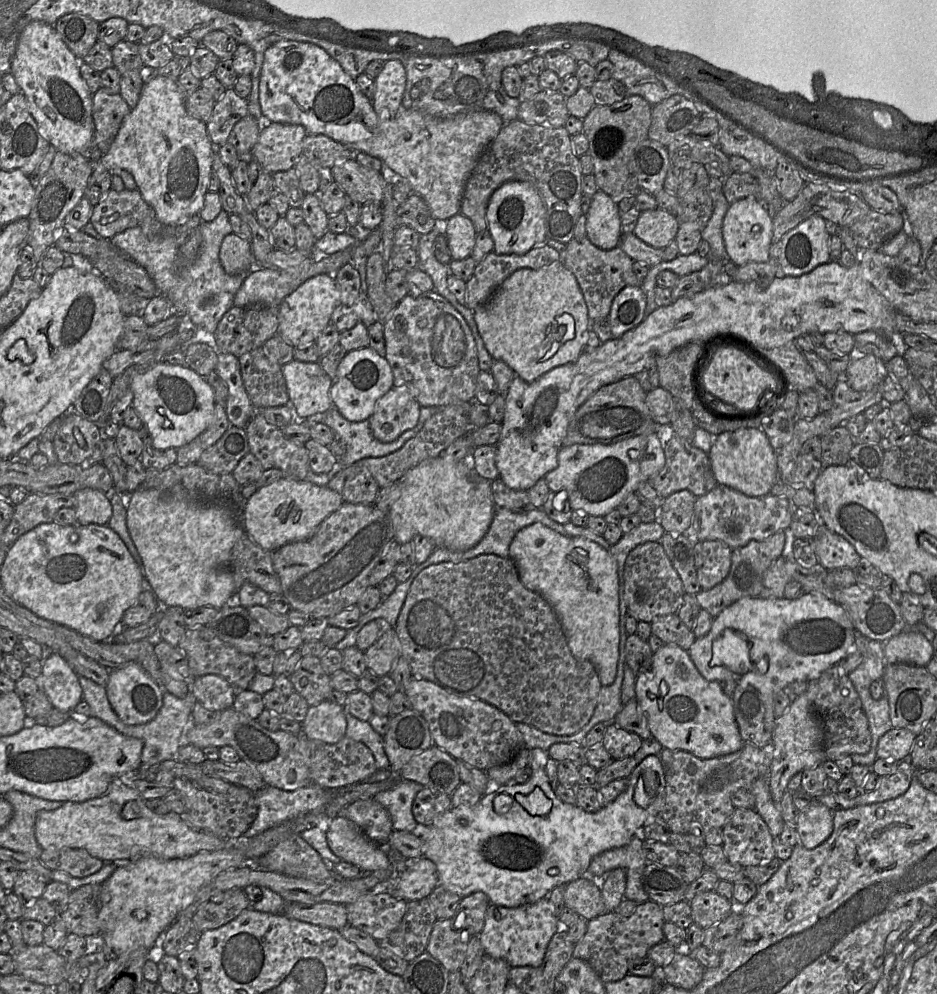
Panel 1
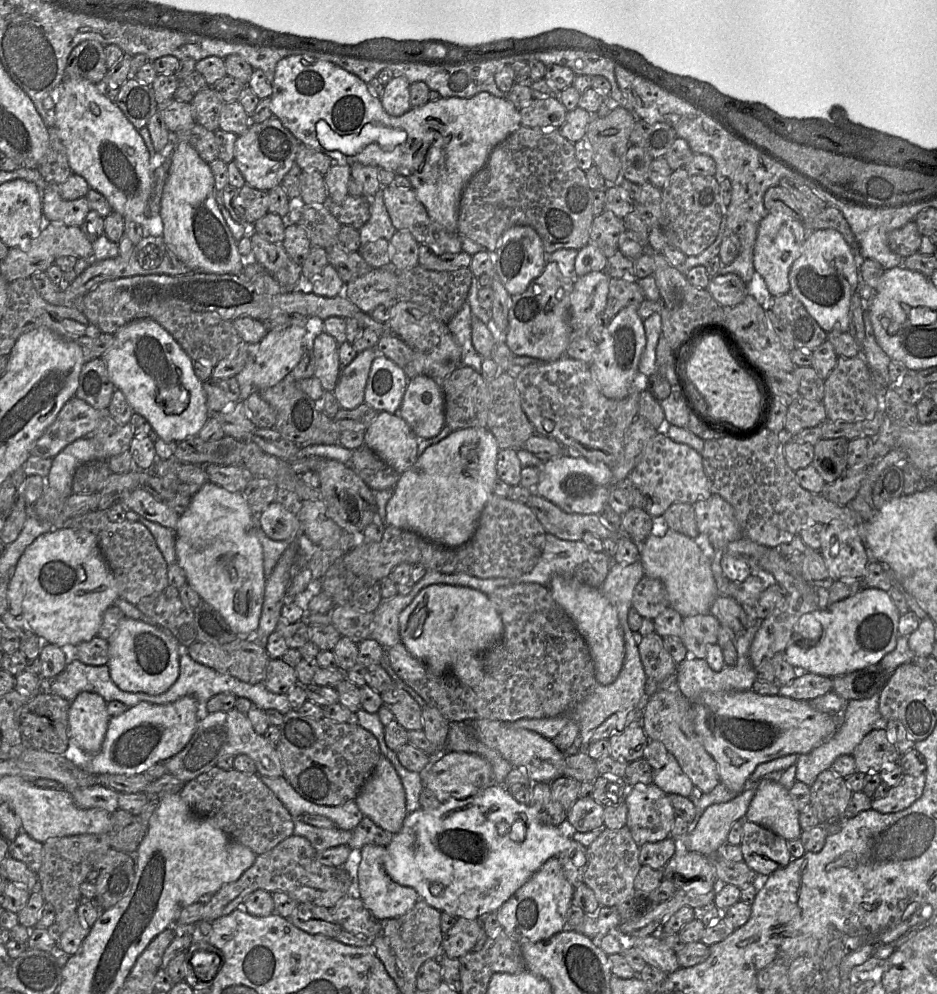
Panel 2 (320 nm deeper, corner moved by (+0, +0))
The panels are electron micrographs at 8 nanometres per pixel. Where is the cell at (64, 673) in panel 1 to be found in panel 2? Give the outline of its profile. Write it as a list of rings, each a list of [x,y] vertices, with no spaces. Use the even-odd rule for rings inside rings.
[[[81,692],[70,703],[69,735],[87,754],[101,750],[109,720],[106,701],[97,693]]]

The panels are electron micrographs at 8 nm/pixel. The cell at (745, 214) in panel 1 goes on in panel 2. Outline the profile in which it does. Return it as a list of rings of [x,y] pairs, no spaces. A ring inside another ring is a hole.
[[[768,212],[761,220],[754,245],[754,268],[775,296],[790,293],[789,272],[801,253],[808,231],[798,216],[784,212]]]

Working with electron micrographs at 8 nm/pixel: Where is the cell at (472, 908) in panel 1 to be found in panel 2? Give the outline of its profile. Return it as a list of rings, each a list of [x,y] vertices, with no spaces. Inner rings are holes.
[[[484,917],[457,918],[455,924],[443,934],[441,949],[444,956],[458,959],[472,951],[483,928]]]

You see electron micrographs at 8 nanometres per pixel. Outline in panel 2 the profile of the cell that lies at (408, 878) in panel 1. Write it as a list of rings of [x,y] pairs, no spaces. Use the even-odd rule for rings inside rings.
[[[365,845],[360,850],[361,859],[357,869],[357,894],[372,915],[380,920],[400,917],[410,911],[419,899],[417,892],[393,881],[384,869],[386,847]]]

